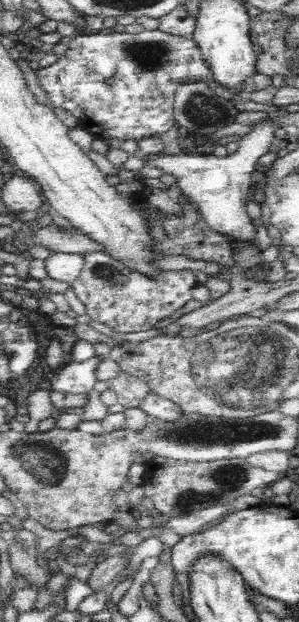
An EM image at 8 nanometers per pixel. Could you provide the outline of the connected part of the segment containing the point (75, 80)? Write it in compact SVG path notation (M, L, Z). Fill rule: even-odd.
M83 29L77 31L67 39L67 43L69 44L69 48L53 64L47 67L39 67L35 71L35 74L38 78L38 84L47 93L51 104L71 113L73 117L79 120L79 126L93 134L94 138L117 137L117 139L123 140L131 138L137 140L140 138L149 138L149 136L163 136L165 132L169 132L169 130L173 130L177 126L177 121L174 118L174 101L178 88L185 86L185 84L193 84L193 82L202 82L203 84L209 84L209 86L213 86L213 84L219 86L219 81L215 79L215 73L213 73L213 67L205 61L201 48L192 37L176 36L162 32L161 30L143 30L143 32L137 32L137 34L129 34L129 32L114 32L113 30L89 32Z

